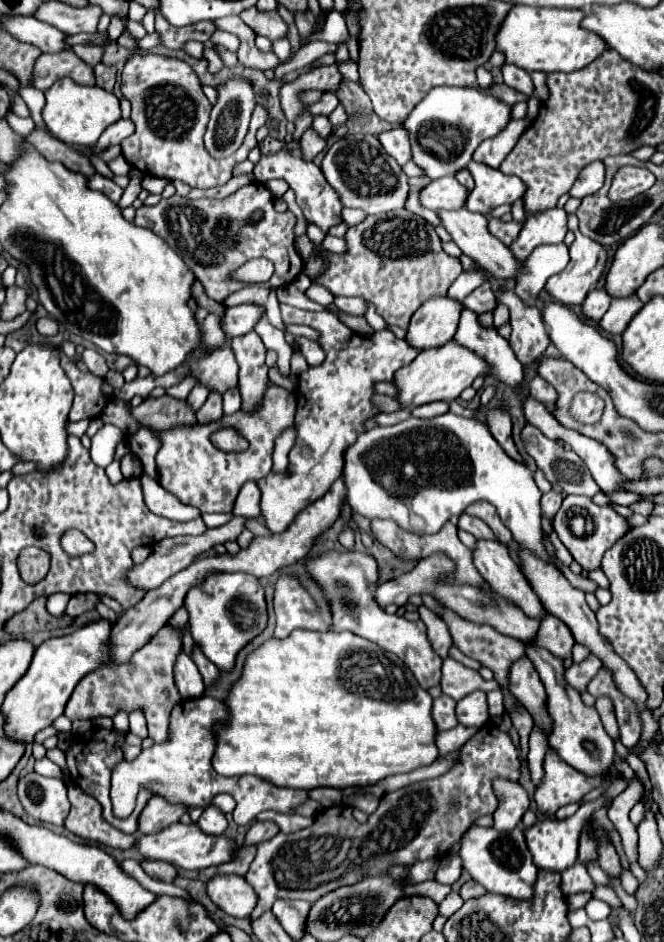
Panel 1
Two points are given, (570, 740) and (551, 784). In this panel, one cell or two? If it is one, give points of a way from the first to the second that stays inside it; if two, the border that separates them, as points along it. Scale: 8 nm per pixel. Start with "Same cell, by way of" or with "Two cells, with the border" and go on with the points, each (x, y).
Two cells, with the border (549, 747), (556, 749), (560, 758), (565, 763), (570, 764), (572, 768), (576, 768), (577, 771), (583, 772), (585, 775), (598, 776)

